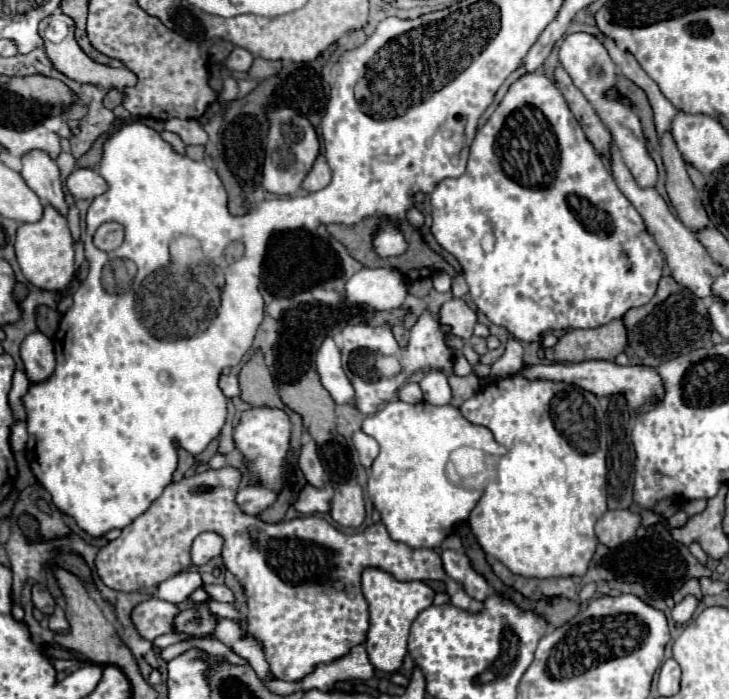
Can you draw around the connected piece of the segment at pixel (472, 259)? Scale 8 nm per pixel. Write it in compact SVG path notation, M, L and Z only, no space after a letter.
M526 73L518 81L514 81L492 113L492 117L486 121L486 125L476 133L472 145L470 145L470 157L464 175L456 179L442 179L436 189L430 193L430 205L432 205L432 233L436 241L452 253L464 271L466 283L470 287L470 297L478 311L482 311L492 323L502 325L508 329L512 337L518 341L542 341L542 335L546 331L562 331L562 329L592 329L610 323L612 319L620 319L628 309L646 305L658 287L658 281L662 277L662 253L654 239L648 235L642 217L634 209L634 205L622 195L622 191L616 187L610 169L606 161L594 151L590 141L586 139L582 127L570 113L560 89L554 81L550 81L542 73Z

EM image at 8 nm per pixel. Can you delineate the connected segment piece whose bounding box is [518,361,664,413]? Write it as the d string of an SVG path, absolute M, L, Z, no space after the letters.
M582 361L582 363L536 363L536 365L522 365L522 369L518 371L522 377L526 379L546 379L546 381L564 381L564 383L574 383L598 397L602 395L614 395L614 393L622 393L628 401L628 407L632 413L636 413L636 409L646 403L650 397L662 397L664 389L662 389L662 379L658 377L654 367L620 367L614 361Z

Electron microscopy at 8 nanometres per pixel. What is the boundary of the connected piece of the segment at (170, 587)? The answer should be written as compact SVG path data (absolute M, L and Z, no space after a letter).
M182 571L160 583L156 597L170 603L184 603L200 587L202 587L202 577L198 571Z

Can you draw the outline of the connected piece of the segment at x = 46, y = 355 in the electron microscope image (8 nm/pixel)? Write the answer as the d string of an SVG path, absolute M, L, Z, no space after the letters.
M34 331L24 337L24 341L20 345L20 357L24 361L28 379L34 383L48 379L56 365L52 341L40 331Z

